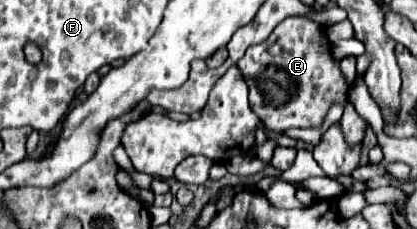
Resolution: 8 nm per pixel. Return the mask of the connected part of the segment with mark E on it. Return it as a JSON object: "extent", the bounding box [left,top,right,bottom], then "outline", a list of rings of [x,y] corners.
{"extent":[238,18,366,142],"outline":[[[286,18],[280,22],[270,38],[262,44],[250,46],[244,58],[238,62],[244,80],[250,88],[250,106],[272,132],[284,132],[286,128],[316,128],[324,122],[332,104],[342,104],[342,130],[358,142],[364,136],[366,122],[358,116],[352,104],[348,104],[348,82],[340,70],[340,62],[332,56],[326,42],[326,28],[320,22],[308,18]]]}

